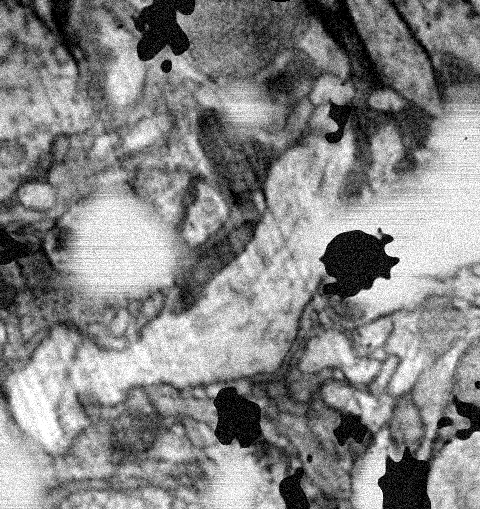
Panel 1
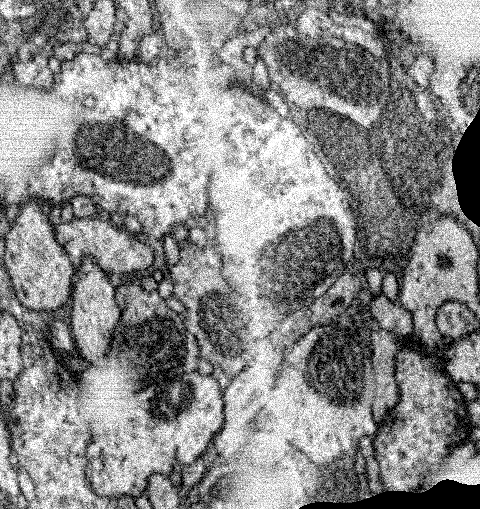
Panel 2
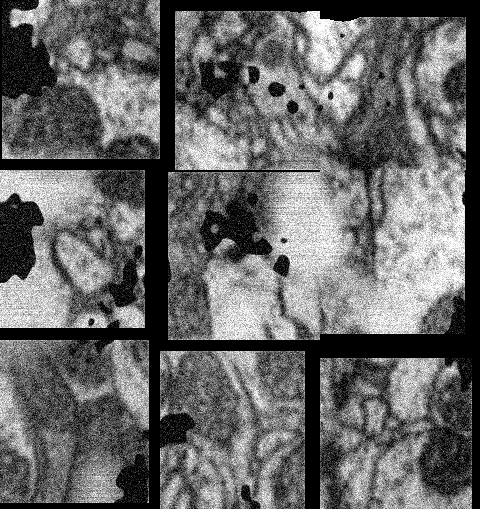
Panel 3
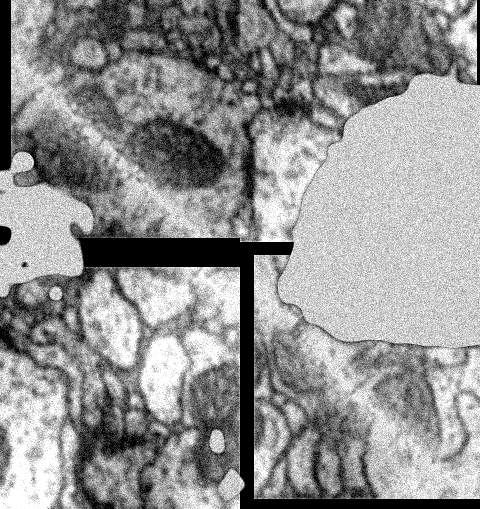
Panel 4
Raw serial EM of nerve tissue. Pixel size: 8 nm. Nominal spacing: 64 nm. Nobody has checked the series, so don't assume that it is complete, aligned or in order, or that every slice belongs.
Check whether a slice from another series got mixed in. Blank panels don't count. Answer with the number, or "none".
1

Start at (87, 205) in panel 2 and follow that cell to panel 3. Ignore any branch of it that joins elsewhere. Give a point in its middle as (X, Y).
(99, 239)

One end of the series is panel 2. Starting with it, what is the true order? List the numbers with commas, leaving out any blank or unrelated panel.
2, 4, 3

